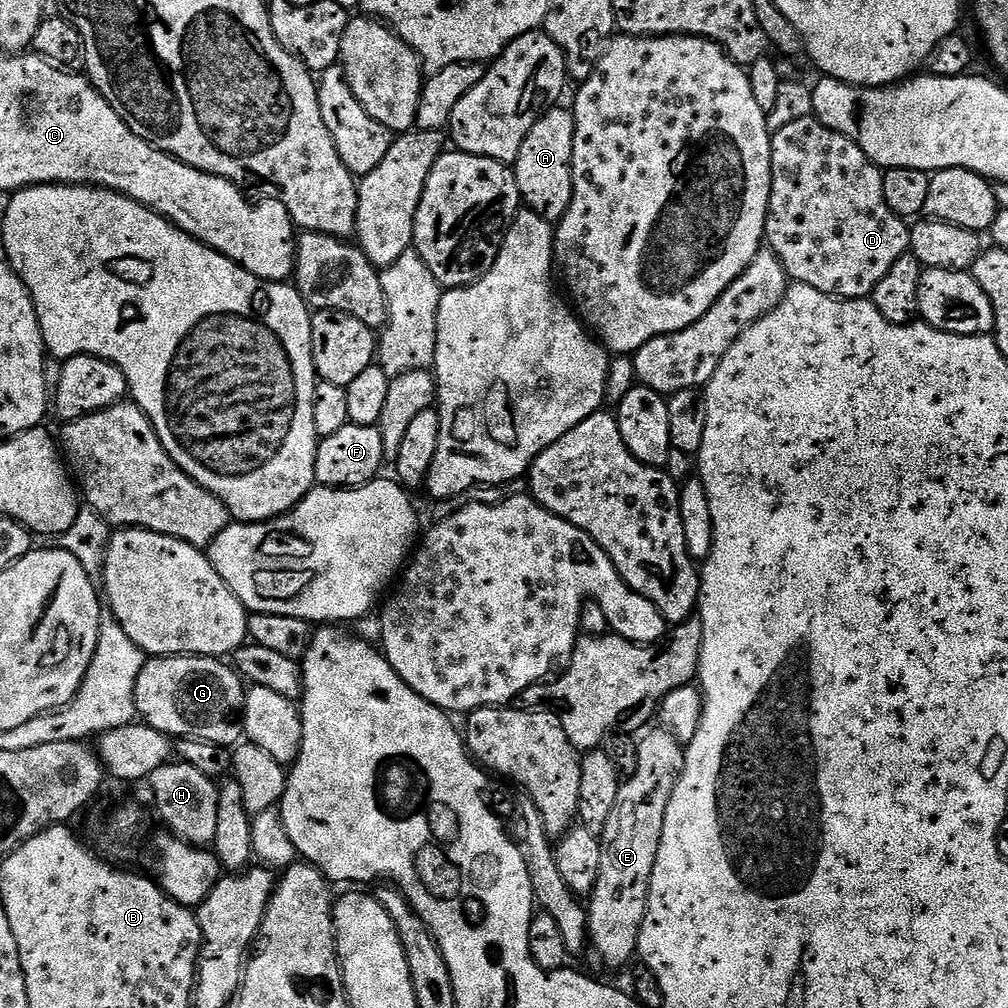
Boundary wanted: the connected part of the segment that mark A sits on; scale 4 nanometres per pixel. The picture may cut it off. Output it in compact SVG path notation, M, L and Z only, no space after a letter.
M553 106L534 122L514 165L516 181L523 207L549 222L559 222L570 210L570 198L574 194L572 155L574 154L574 130L576 123L571 111L564 106Z

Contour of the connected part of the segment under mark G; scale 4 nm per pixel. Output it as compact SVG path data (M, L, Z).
M158 656L145 659L134 690L136 715L170 738L193 736L225 746L241 743L244 736L245 681L231 663L211 656Z

